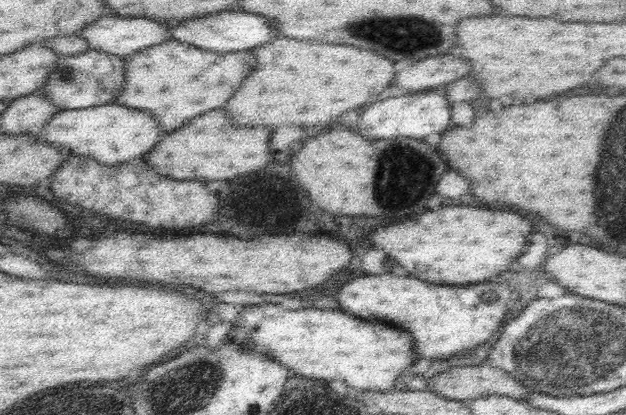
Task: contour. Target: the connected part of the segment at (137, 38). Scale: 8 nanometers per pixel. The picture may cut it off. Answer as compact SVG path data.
M100 17L100 21L88 25L88 29L78 34L88 40L88 46L92 50L98 50L114 54L114 56L128 59L130 56L154 45L170 41L170 25L150 21L144 17Z

